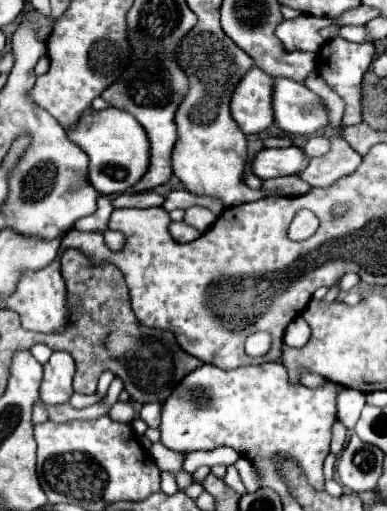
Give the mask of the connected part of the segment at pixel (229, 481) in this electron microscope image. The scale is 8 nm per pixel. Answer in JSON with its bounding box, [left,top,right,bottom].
[224,465,246,495]

